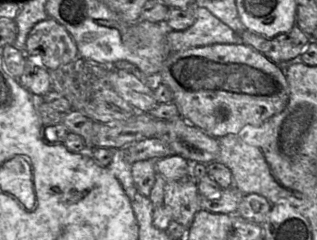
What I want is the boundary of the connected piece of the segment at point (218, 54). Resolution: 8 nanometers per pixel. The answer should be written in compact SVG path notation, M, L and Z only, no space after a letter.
M242 43L213 44L170 52L158 74L157 82L171 90L173 102L185 121L216 139L237 134L247 125L263 124L282 112L289 100L289 85L284 70L254 48Z

